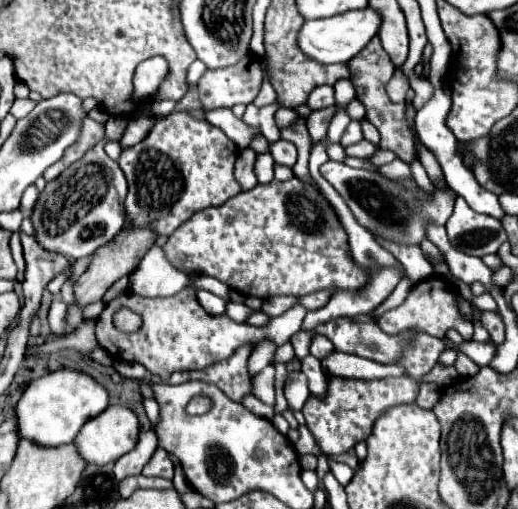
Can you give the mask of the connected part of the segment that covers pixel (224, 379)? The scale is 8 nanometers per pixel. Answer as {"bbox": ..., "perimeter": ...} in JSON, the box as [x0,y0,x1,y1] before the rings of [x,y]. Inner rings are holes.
{"bbox":[168,345,252,403],"perimeter":[[[242,345],[236,349],[236,353],[226,359],[208,365],[206,369],[194,369],[194,371],[178,371],[170,375],[168,383],[170,385],[180,385],[182,381],[192,381],[192,379],[202,379],[218,385],[232,401],[242,403],[246,395],[252,393],[252,379],[248,371],[248,357],[252,353],[252,345]]]}

